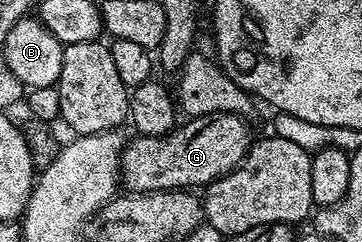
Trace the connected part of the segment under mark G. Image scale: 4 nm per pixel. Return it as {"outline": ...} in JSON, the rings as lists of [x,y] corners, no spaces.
{"outline":[[[215,112],[209,116],[194,116],[187,122],[168,133],[167,136],[137,135],[136,140],[129,139],[124,151],[120,153],[120,174],[122,184],[129,192],[162,192],[165,190],[200,190],[222,178],[228,172],[239,168],[244,155],[254,143],[254,135],[248,129],[249,121],[232,112]]]}

